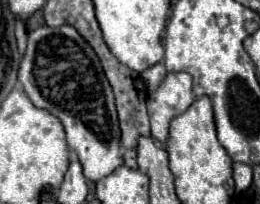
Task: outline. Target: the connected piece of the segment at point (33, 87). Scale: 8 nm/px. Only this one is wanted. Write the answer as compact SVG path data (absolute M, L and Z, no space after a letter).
M66 23L54 29L42 25L30 31L18 81L22 81L22 89L36 107L48 109L62 121L68 147L78 155L86 179L96 183L122 165L120 129L110 83L98 55L74 25Z

